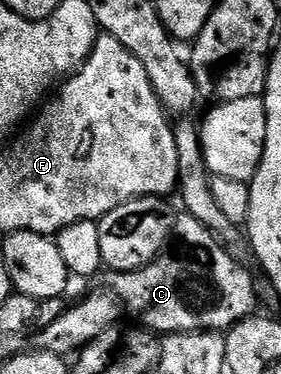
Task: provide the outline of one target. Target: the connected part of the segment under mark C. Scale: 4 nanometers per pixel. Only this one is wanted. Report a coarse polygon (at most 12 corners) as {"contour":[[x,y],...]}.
{"contour":[[200,219],[108,285],[158,335],[225,331],[256,280]]}

